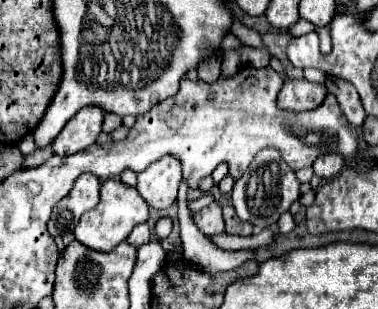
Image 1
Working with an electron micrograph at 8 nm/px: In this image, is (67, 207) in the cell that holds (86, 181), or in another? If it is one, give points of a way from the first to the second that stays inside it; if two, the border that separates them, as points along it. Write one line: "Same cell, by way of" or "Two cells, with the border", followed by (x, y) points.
Same cell, by way of (79, 203)

